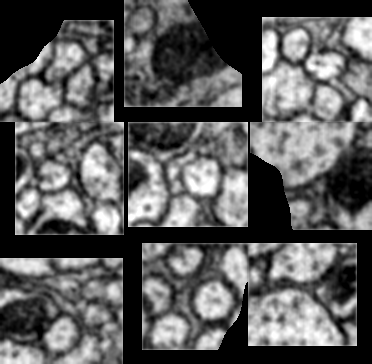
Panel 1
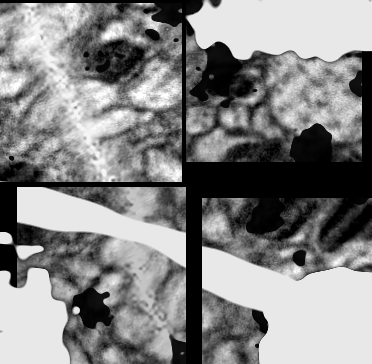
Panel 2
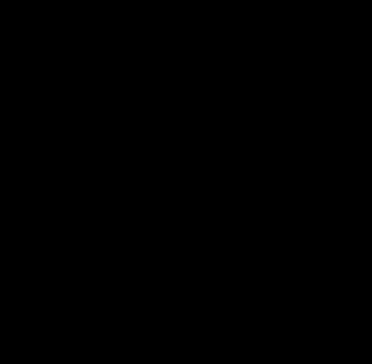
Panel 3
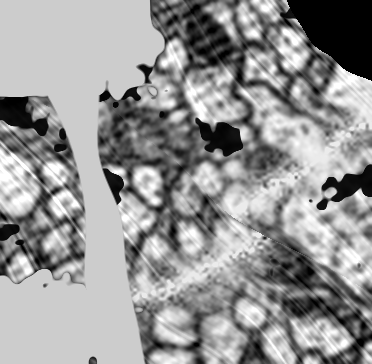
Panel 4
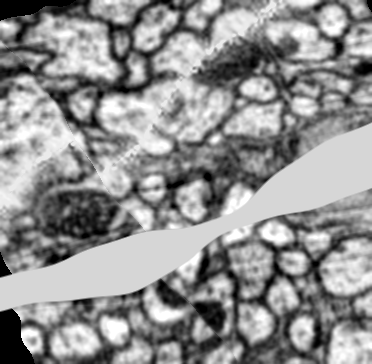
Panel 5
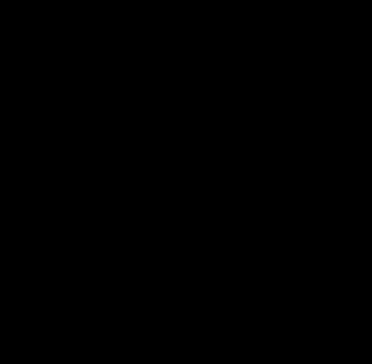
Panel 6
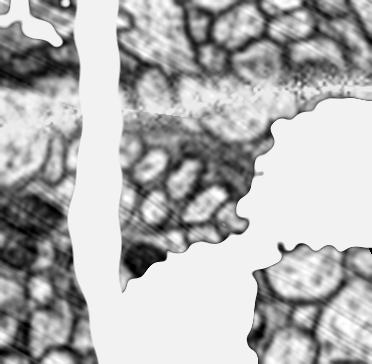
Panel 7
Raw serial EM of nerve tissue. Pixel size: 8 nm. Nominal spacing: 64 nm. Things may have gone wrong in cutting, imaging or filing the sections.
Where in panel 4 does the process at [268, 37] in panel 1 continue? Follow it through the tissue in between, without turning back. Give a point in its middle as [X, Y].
[148, 185]

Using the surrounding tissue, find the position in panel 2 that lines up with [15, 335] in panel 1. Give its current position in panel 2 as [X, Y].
[137, 66]

